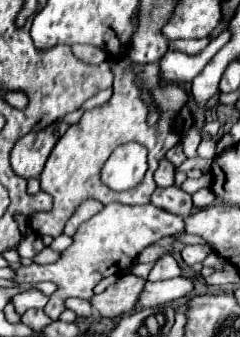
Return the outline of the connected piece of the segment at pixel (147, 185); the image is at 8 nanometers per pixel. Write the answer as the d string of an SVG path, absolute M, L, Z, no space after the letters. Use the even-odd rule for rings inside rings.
M126 54L124 58L110 58L110 70L114 74L114 94L112 98L100 106L86 110L84 116L68 128L68 132L58 140L54 146L42 174L40 174L40 190L54 198L52 210L46 214L32 214L30 226L38 236L60 236L68 218L76 212L76 208L86 200L98 200L102 204L108 202L122 202L122 204L148 204L150 196L156 188L152 174L158 168L158 162L166 156L170 148L174 148L182 138L174 128L174 118L178 116L180 108L188 104L188 92L172 82L162 80L158 64L136 64ZM136 80L144 82L144 88L154 98L156 108L160 108L160 120L150 126L148 124L148 106L142 100L142 88ZM124 142L138 142L148 148L148 172L140 182L140 188L132 188L130 192L114 192L100 182L100 168L110 152Z

